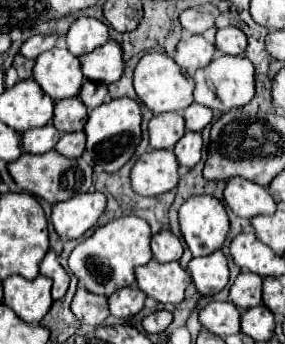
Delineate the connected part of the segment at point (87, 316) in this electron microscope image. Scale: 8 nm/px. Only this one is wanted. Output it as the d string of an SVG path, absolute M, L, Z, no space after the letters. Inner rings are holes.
M83 287L77 289L73 303L71 303L71 311L75 313L75 317L85 323L85 325L101 325L107 317L109 317L109 305L107 305L107 297L103 295L93 295L89 291L85 291Z

